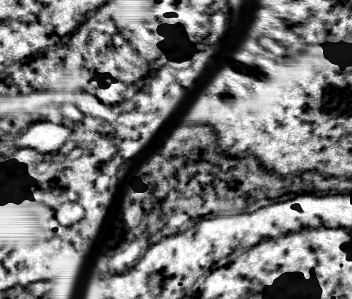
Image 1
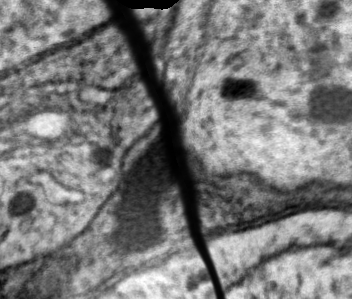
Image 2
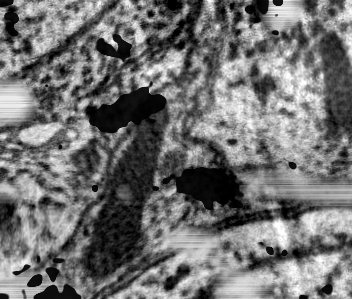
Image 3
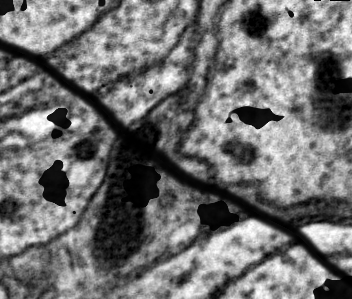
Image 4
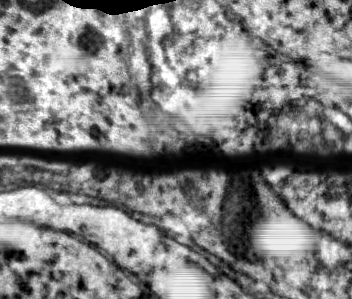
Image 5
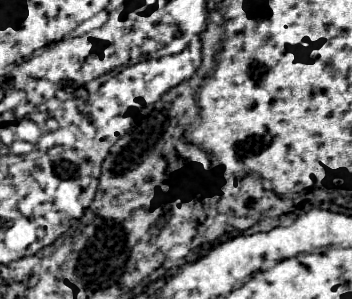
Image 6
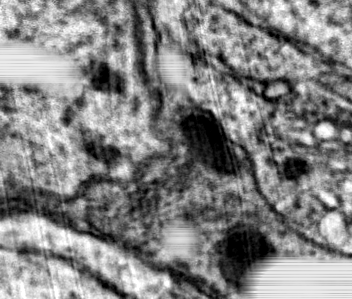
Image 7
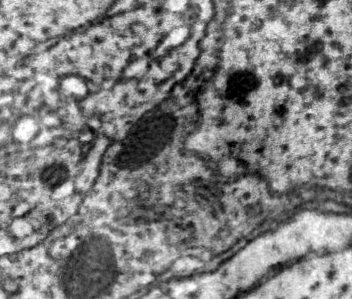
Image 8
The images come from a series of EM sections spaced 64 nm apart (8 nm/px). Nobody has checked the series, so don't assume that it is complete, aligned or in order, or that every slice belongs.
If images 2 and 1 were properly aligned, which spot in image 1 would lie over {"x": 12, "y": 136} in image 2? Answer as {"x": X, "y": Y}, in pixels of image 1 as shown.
{"x": 14, "y": 151}

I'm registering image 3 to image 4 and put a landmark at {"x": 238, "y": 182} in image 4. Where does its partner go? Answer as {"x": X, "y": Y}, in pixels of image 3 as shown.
{"x": 245, "y": 168}

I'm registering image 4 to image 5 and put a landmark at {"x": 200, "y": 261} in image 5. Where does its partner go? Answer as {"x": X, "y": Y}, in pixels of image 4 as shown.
{"x": 158, "y": 273}

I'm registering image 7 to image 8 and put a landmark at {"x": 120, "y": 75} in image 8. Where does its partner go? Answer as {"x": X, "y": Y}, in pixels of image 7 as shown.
{"x": 233, "y": 74}

